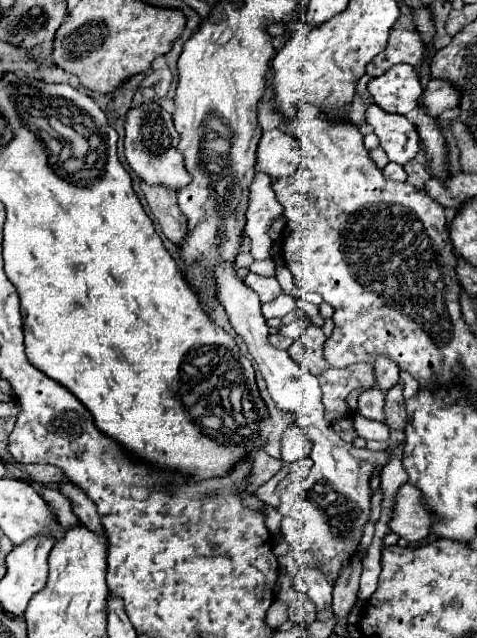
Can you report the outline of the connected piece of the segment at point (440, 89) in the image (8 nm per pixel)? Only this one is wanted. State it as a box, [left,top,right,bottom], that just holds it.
[421,79,461,117]

